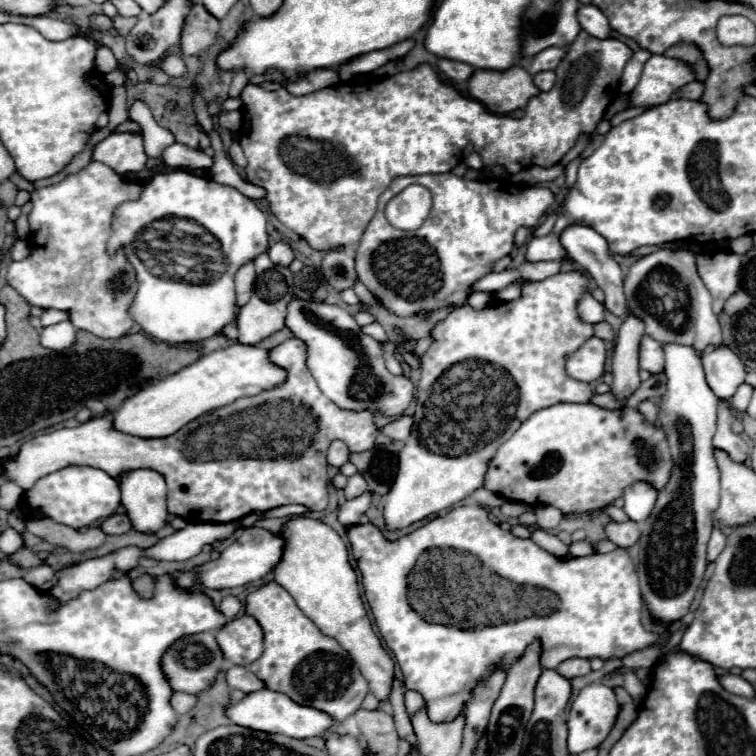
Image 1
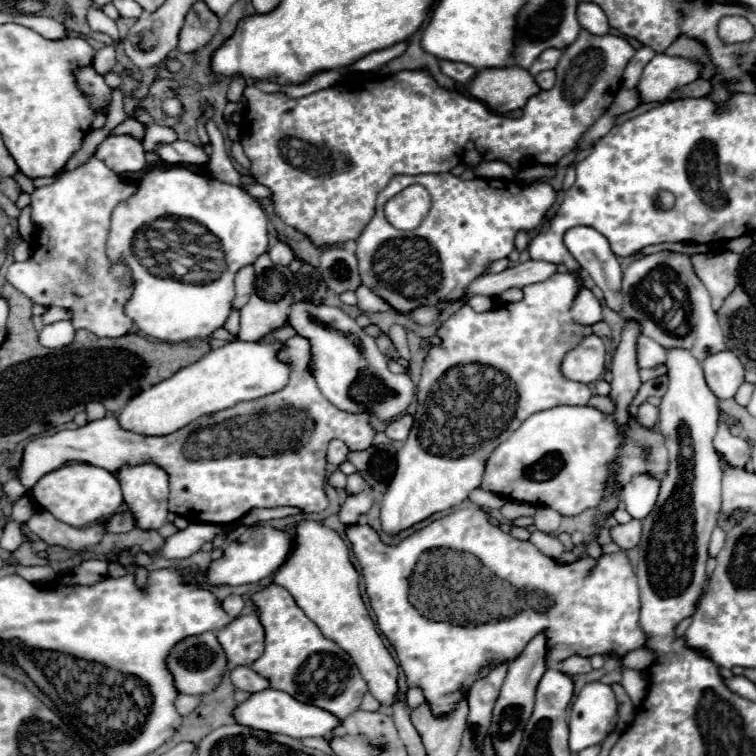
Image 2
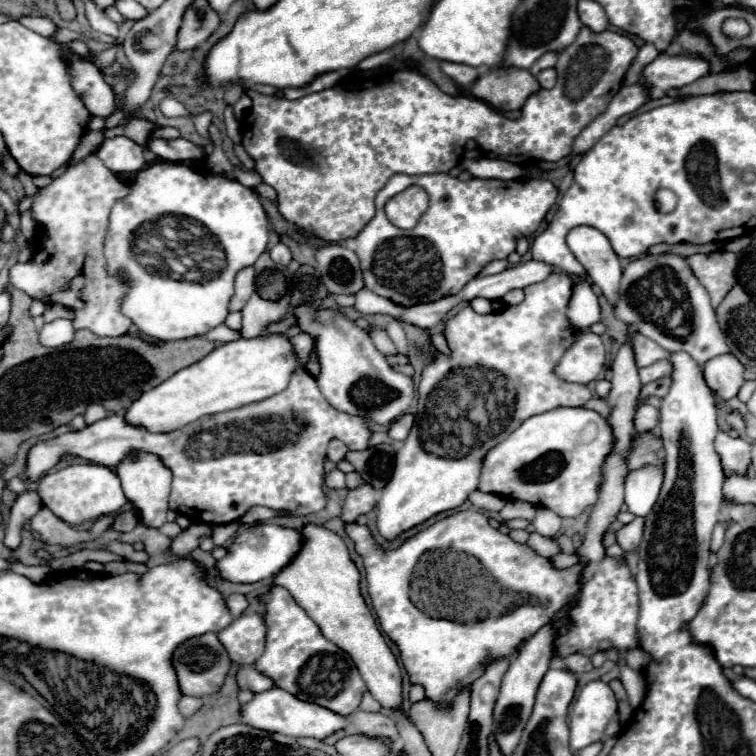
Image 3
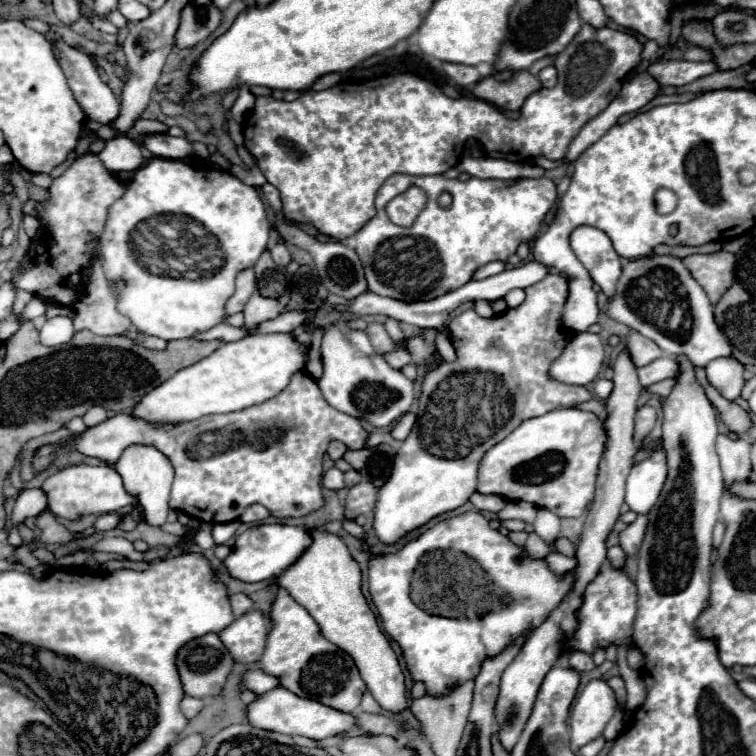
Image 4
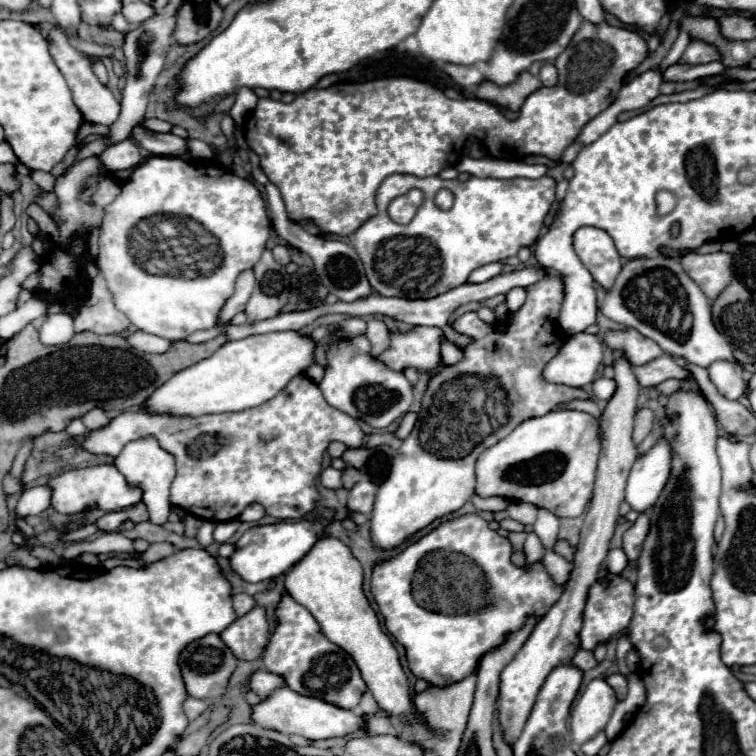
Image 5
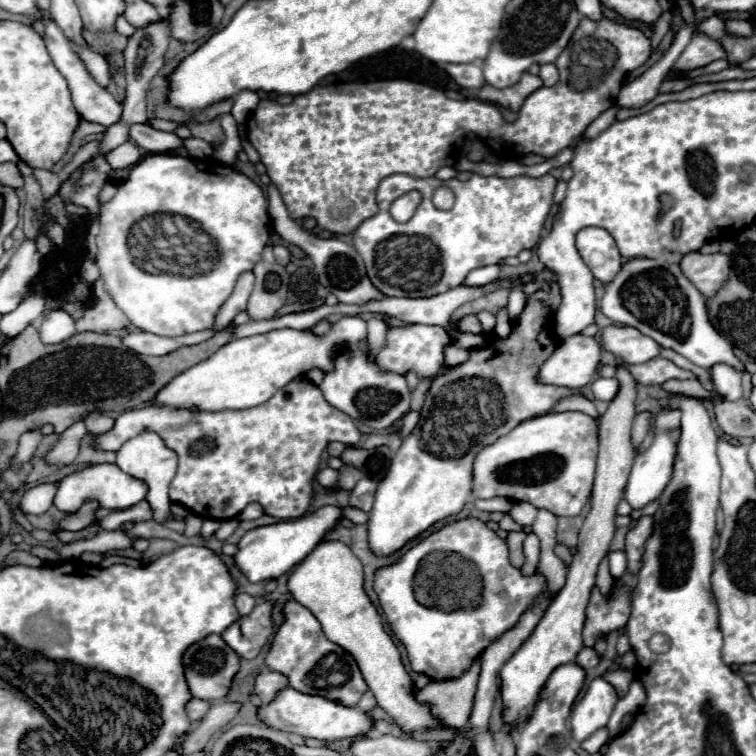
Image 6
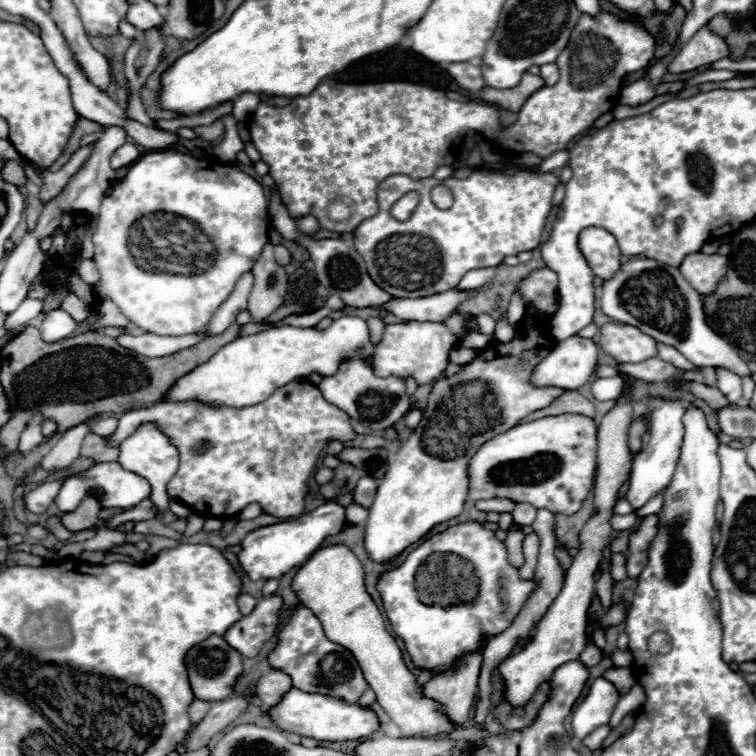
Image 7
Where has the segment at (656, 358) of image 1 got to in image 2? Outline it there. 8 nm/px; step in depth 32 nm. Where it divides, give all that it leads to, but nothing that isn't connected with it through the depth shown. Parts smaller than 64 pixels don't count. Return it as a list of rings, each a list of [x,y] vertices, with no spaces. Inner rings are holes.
[[[640,334],[636,340],[636,356],[640,368],[654,368],[666,362],[666,350],[660,348],[660,344],[656,344],[652,338],[644,334]]]

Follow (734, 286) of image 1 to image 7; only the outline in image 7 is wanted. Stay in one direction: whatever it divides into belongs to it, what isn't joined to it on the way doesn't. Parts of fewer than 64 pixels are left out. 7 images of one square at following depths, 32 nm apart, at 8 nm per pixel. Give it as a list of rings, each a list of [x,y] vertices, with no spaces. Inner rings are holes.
[[[702,252],[686,256],[682,266],[680,266],[682,276],[700,294],[712,294],[716,290],[718,280],[726,274],[726,270],[728,270],[728,258],[726,256],[720,256],[720,254],[708,256]]]

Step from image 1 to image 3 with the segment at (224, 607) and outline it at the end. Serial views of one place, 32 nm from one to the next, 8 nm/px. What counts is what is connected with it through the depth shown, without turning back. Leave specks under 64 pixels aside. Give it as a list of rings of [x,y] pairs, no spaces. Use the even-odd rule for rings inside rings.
[[[232,594],[232,596],[228,596],[226,602],[228,602],[228,608],[230,608],[234,618],[242,616],[242,612],[248,608],[248,600],[246,600],[244,594]]]

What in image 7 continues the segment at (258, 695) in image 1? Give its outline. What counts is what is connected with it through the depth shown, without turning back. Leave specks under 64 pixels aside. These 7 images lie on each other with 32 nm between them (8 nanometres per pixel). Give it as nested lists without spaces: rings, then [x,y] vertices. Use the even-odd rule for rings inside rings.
[[[292,688],[278,706],[268,710],[268,714],[282,730],[294,732],[300,736],[310,736],[314,740],[358,742],[358,740],[370,738],[374,732],[380,730],[380,720],[372,708],[360,706],[360,704],[348,704],[346,700],[340,700],[336,696],[320,696],[320,694],[300,692],[298,688]]]

